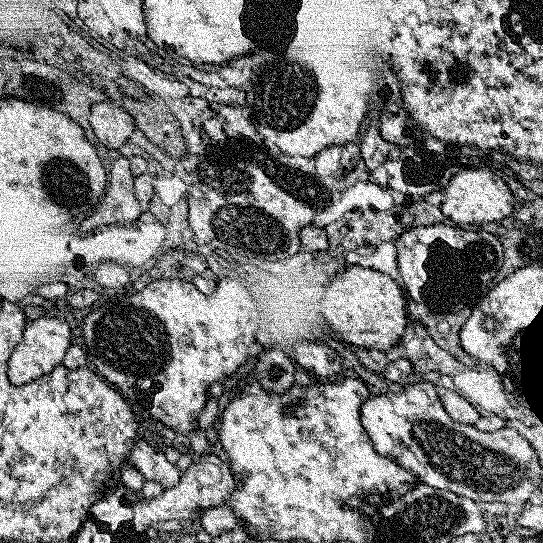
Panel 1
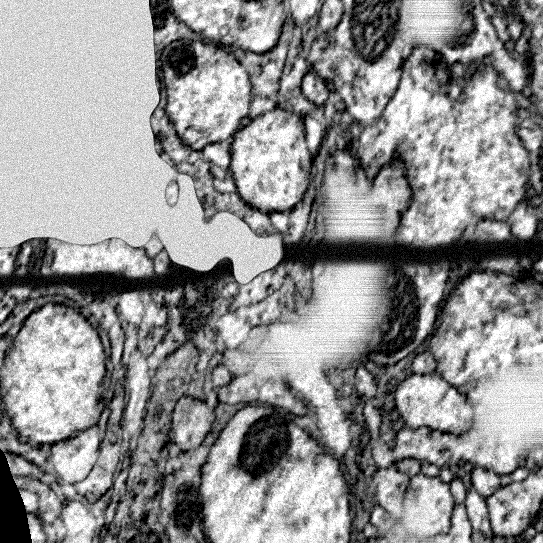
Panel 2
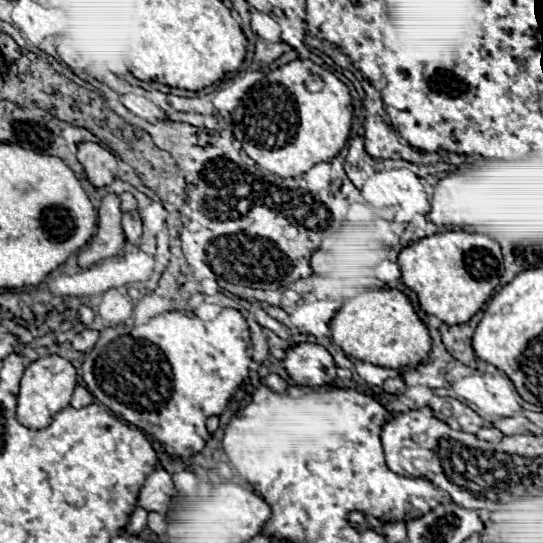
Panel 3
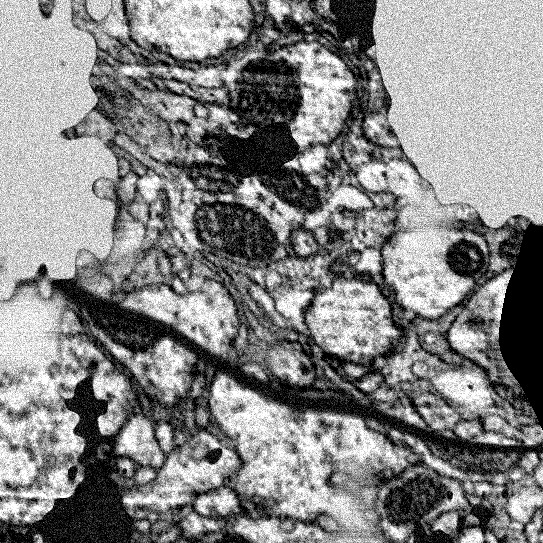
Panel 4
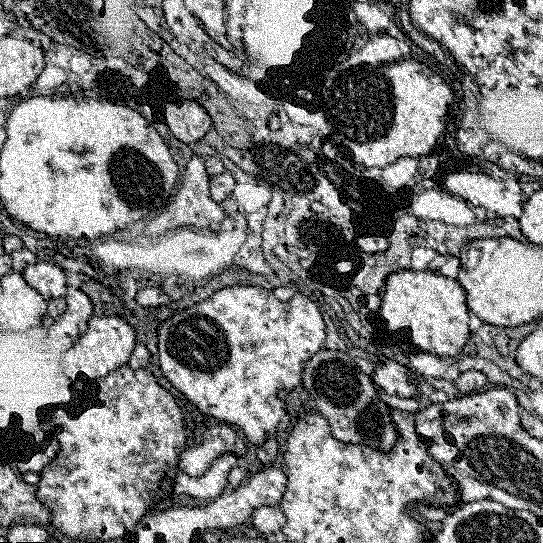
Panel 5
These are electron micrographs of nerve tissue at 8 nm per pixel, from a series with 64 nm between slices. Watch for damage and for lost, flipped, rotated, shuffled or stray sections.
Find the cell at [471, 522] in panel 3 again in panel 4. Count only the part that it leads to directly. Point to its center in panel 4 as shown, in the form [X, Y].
[417, 498]

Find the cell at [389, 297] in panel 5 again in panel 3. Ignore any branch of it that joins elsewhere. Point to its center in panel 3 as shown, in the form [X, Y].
[380, 327]

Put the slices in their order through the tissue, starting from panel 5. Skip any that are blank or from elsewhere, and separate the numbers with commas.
5, 2, 1, 4, 3

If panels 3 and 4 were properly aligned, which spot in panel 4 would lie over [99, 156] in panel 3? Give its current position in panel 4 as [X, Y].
[97, 123]

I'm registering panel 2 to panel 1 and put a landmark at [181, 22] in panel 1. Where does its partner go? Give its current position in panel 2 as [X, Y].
[73, 391]

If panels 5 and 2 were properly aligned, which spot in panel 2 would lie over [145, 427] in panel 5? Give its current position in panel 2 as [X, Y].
[487, 322]

